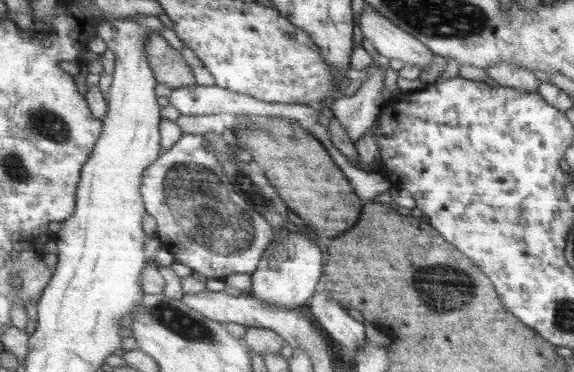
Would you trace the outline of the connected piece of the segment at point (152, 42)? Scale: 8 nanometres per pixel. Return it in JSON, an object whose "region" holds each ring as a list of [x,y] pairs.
{"region":[[[149,32],[145,51],[149,55],[149,63],[155,72],[155,77],[161,84],[165,84],[170,89],[183,88],[183,86],[193,86],[197,84],[191,66],[187,60],[163,38],[159,33]]]}

